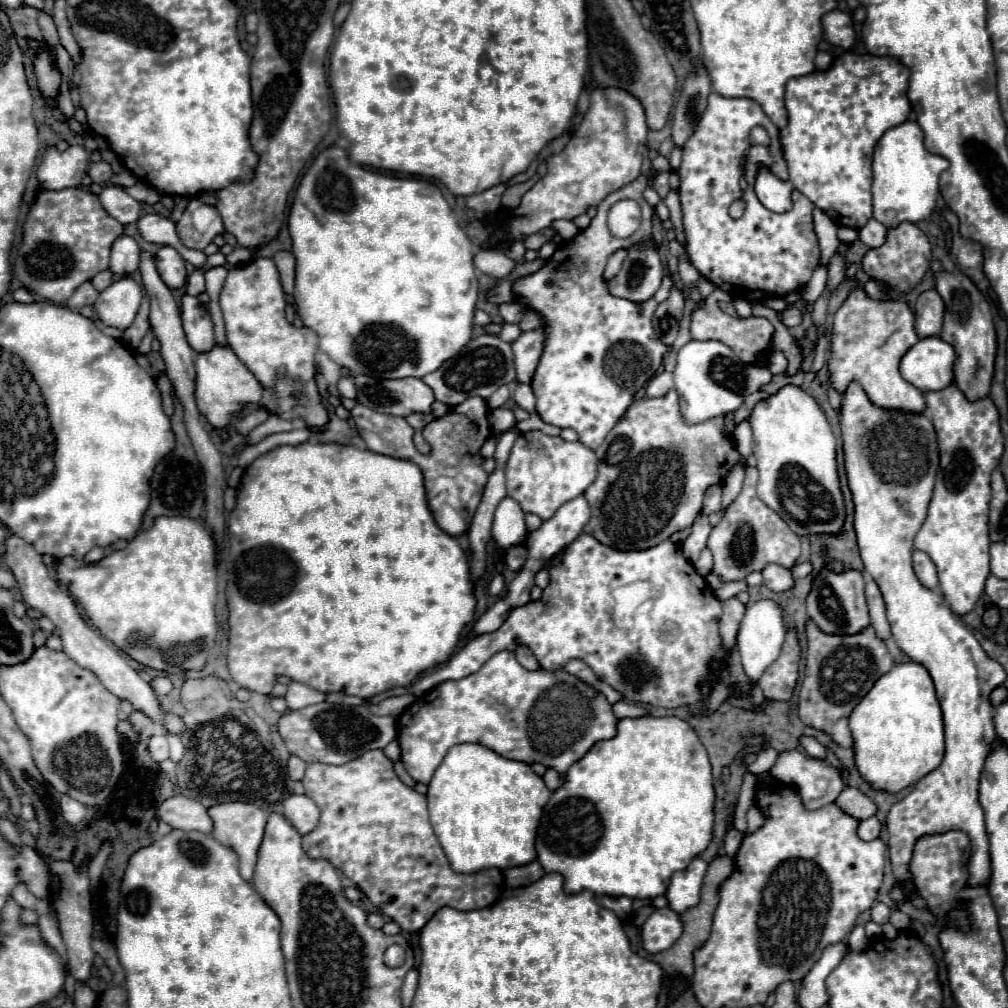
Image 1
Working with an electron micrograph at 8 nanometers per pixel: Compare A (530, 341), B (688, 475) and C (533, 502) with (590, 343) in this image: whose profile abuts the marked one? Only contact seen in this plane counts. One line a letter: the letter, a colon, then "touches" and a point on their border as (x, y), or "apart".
A: touches (542, 355)
B: touches (616, 425)
C: touches (586, 446)

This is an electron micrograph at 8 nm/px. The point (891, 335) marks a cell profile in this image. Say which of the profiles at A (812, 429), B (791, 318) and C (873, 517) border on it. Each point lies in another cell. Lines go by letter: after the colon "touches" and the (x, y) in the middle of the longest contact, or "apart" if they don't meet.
A: apart
B: apart
C: touches (875, 404)

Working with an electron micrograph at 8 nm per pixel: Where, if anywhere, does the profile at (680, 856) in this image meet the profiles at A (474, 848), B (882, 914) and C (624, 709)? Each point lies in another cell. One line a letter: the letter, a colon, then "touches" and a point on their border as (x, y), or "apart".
A: touches (538, 826)
B: apart
C: touches (633, 717)

